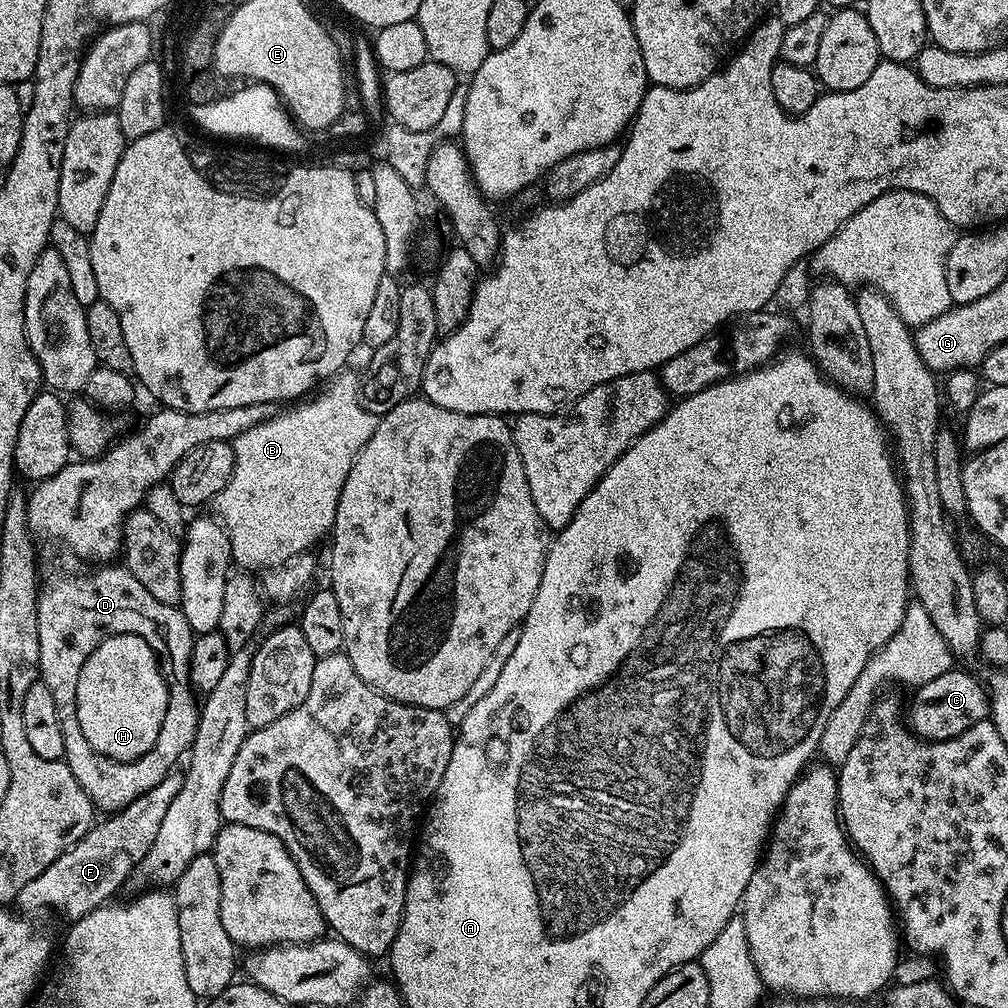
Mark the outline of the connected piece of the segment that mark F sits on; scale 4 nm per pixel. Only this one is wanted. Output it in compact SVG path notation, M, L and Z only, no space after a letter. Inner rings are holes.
M170 771L158 786L146 790L146 794L134 798L134 802L104 818L108 820L93 823L91 830L73 848L66 849L57 860L50 862L34 882L22 886L14 901L15 907L20 910L57 908L68 922L75 922L109 903L115 897L112 895L127 882L128 875L131 872L133 875L134 869L143 862L170 802L174 802L178 790L182 790L183 781L183 771Z

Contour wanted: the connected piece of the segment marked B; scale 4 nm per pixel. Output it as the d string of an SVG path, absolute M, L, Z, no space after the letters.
M348 371L337 372L315 395L297 403L300 404L297 408L285 407L288 408L285 412L284 409L277 411L275 416L238 434L231 441L236 465L226 486L216 496L214 516L224 525L232 559L237 565L241 564L241 569L276 568L296 555L307 553L315 540L331 533L346 474L350 474L350 466L354 466L354 458L360 453L362 446L370 442L378 419L360 404L360 380L357 373L355 376Z

